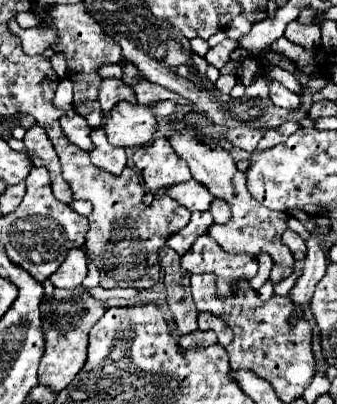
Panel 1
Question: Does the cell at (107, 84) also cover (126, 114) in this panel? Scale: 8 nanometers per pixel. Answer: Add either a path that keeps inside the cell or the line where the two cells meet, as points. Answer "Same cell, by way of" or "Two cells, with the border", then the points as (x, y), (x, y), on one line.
Two cells, with the border (104, 121), (107, 120), (107, 118), (111, 115), (112, 109), (118, 103), (121, 103), (122, 101), (127, 101), (132, 105), (137, 104)

